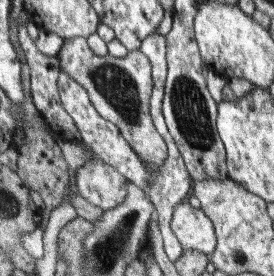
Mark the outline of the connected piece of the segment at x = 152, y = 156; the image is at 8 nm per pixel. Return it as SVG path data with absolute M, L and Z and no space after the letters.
M80 37L65 39L56 57L61 72L65 72L87 90L94 108L105 120L118 126L126 141L132 145L134 153L138 154L150 169L162 167L168 157L168 144L157 132L150 112L149 102L153 94L154 78L146 55L136 49L129 51L124 58L114 58L108 54L98 56L89 47L88 40Z

